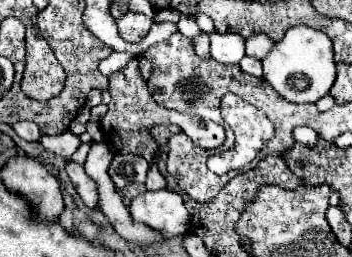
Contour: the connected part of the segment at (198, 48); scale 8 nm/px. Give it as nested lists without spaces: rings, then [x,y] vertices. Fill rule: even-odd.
[[[201,33],[201,35],[193,37],[193,39],[191,39],[191,43],[193,43],[193,49],[195,49],[195,53],[197,53],[199,57],[211,59],[211,53],[209,53],[209,37],[207,37],[205,33]]]

